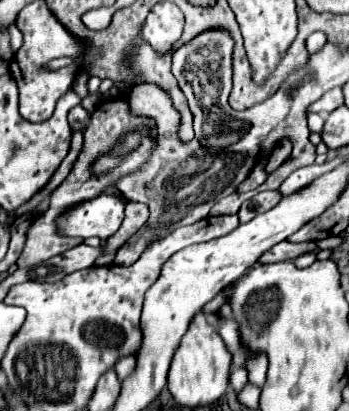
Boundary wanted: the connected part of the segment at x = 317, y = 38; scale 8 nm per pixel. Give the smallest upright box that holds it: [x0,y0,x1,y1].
[307,32,327,54]

